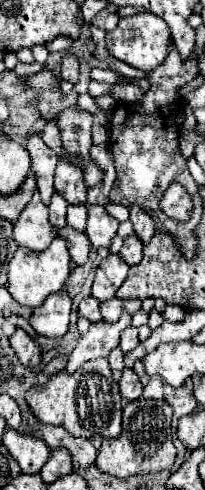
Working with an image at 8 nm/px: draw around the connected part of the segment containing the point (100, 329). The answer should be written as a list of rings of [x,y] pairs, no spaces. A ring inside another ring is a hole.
[[[123,311],[117,323],[103,323],[103,321],[91,323],[89,331],[81,337],[81,341],[77,341],[75,349],[71,351],[65,371],[75,373],[83,363],[99,357],[107,357],[111,349],[119,345],[121,331],[125,331],[129,325],[131,325],[131,315],[127,311]]]

